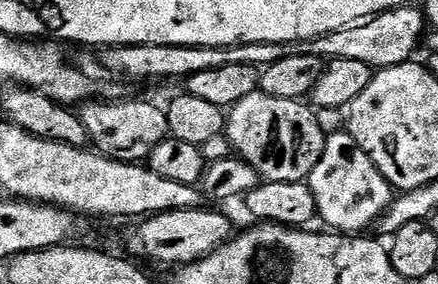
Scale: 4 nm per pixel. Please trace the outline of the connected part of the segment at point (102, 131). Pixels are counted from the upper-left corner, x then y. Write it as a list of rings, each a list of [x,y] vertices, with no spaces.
[[[89,100],[79,106],[82,127],[86,127],[91,148],[112,161],[144,163],[158,147],[170,136],[168,114],[152,101],[96,101]]]

